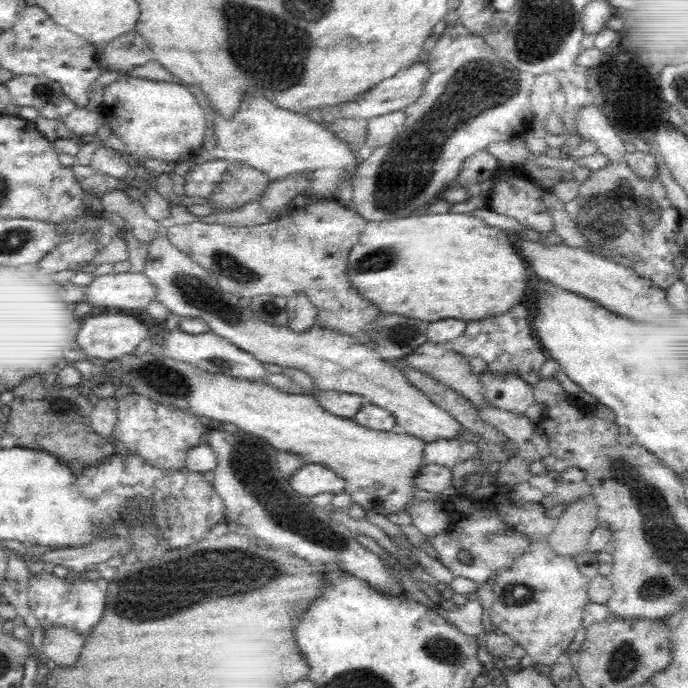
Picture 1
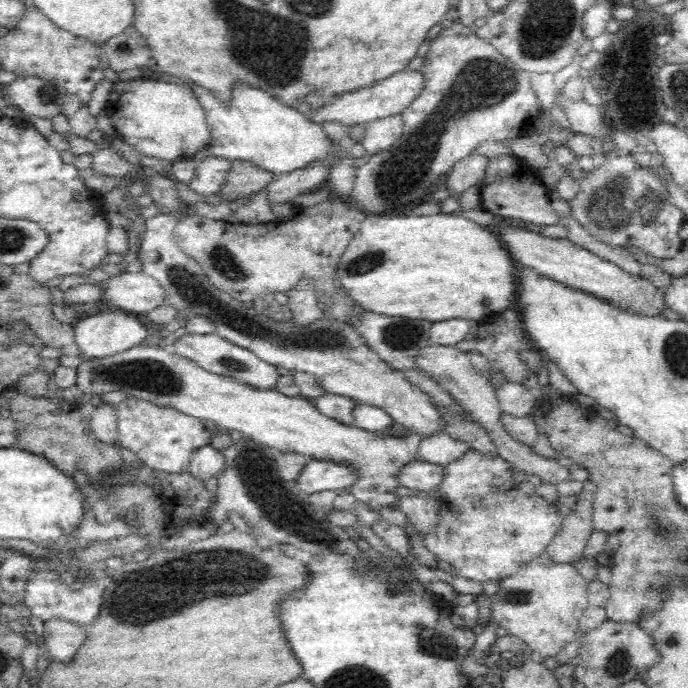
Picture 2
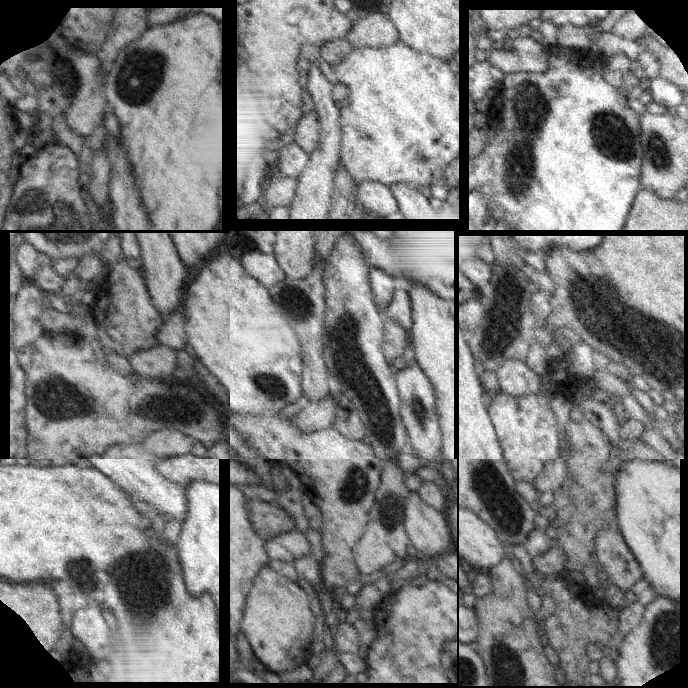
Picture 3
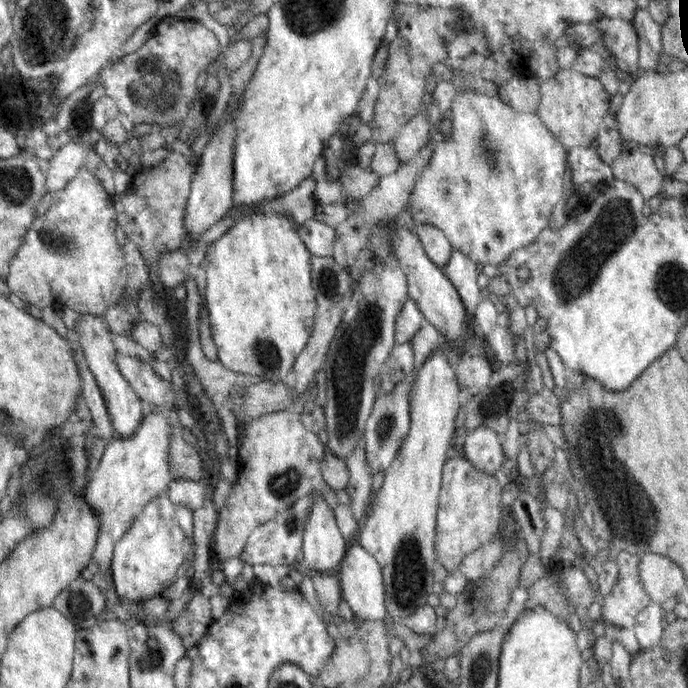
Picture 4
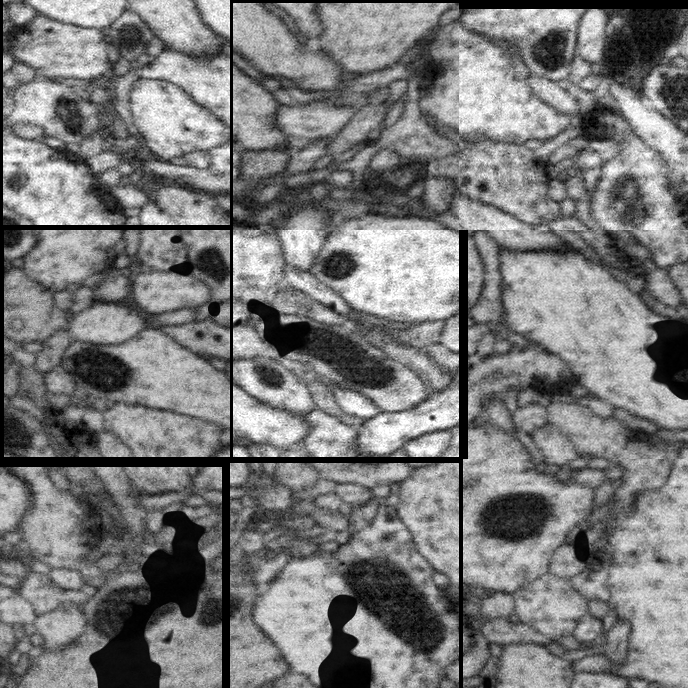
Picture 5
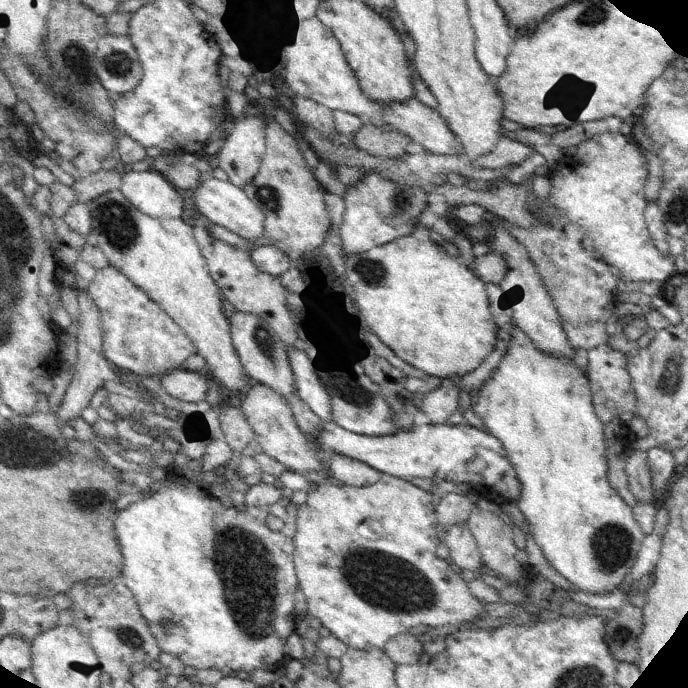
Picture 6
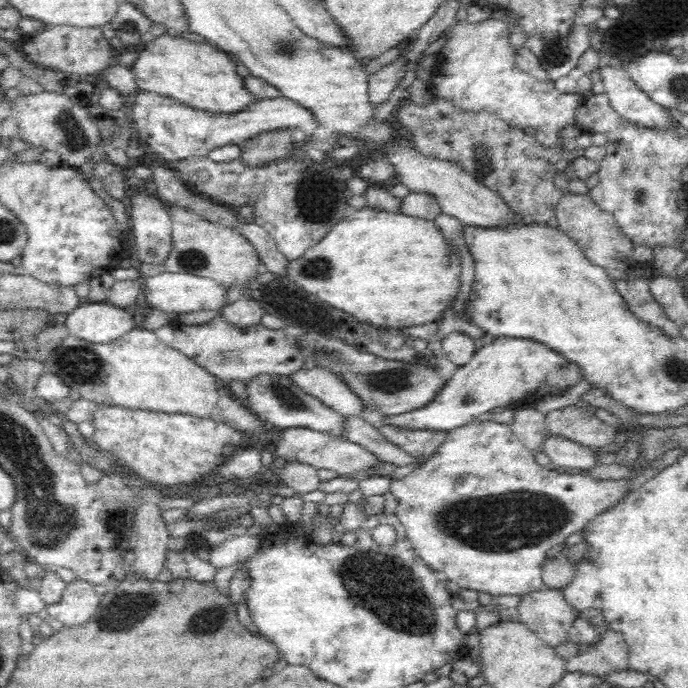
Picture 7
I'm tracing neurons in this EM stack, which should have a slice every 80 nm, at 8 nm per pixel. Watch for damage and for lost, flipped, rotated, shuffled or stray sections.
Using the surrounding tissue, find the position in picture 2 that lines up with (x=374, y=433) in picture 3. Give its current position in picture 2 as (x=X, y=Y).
(x=253, y=318)

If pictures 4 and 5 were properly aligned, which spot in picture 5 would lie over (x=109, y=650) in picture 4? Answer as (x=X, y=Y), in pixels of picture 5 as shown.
(x=77, y=62)

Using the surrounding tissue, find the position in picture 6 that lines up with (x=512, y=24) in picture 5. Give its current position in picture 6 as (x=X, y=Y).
(x=665, y=162)

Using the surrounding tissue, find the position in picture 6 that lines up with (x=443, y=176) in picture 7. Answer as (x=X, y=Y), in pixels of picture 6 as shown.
(x=519, y=258)

